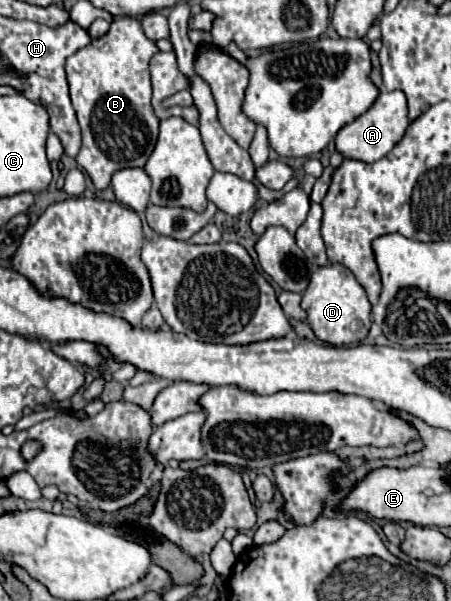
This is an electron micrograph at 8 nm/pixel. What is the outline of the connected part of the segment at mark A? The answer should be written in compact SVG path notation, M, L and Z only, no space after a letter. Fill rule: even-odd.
M380 91L378 99L364 115L360 115L358 119L354 119L352 123L340 129L340 133L336 135L336 151L344 159L358 159L362 163L374 163L394 149L394 143L402 139L408 125L410 125L408 107L406 107L406 97L402 95L402 91L392 91L392 93Z

